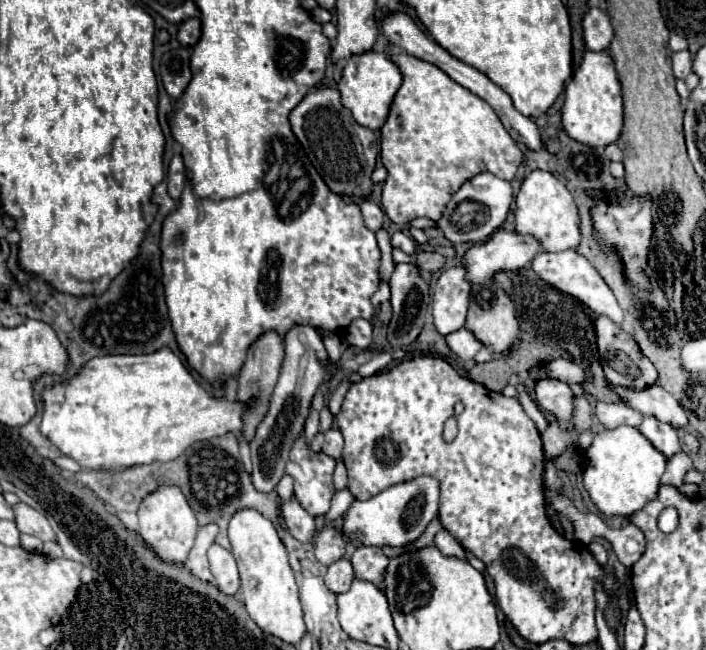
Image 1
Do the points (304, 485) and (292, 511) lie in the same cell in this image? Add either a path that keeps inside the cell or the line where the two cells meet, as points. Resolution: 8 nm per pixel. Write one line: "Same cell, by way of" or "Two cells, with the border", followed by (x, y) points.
Two cells, with the border (294, 496), (297, 498), (297, 501), (299, 501), (299, 503), (301, 503), (301, 505), (315, 519), (317, 519)

